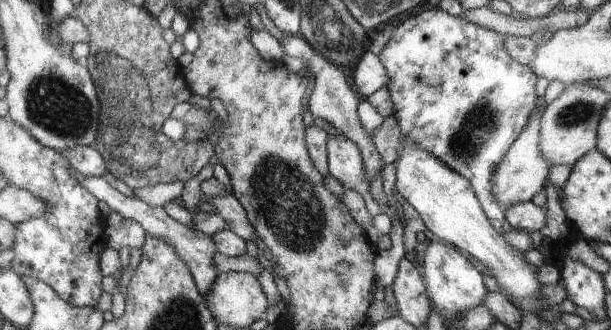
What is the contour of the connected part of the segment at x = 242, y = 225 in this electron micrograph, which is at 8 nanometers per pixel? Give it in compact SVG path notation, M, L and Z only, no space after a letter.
M232 192L226 193L222 197L213 197L209 202L216 207L218 214L226 221L228 230L232 230L246 242L253 241L253 234L256 234L256 229L244 211L240 200L236 199Z

